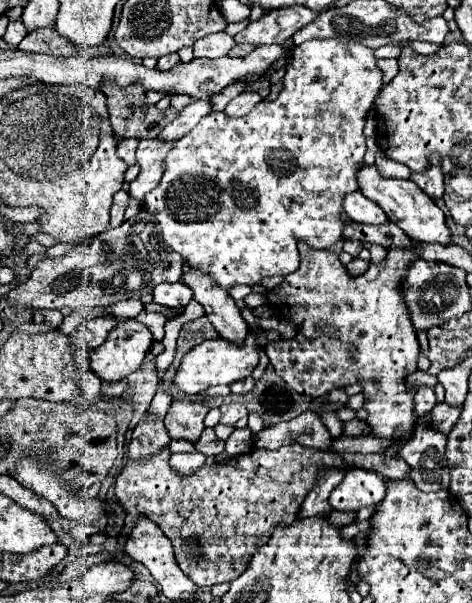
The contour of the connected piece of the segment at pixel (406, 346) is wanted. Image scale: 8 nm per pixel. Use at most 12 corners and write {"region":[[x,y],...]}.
{"region":[[300,243],[268,291],[298,335],[266,347],[312,399],[362,385],[374,435],[408,437],[420,345],[388,247],[360,277]]}

